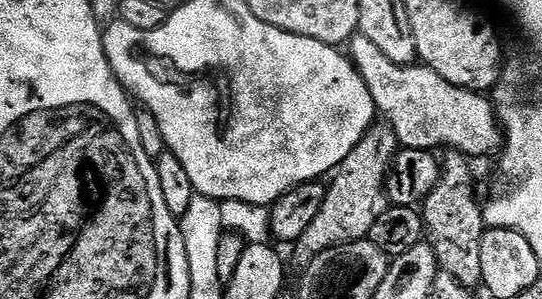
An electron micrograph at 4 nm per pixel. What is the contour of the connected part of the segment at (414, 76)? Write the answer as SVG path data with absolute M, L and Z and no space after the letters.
M360 34L349 41L347 56L363 78L367 90L371 90L371 98L375 102L378 113L395 130L397 143L401 148L449 149L476 158L476 156L489 156L493 151L494 155L502 147L503 133L497 122L497 109L488 95L455 86L447 82L447 78L439 78L439 74L435 74L435 70L430 68L391 62L391 58L384 56L366 36Z

